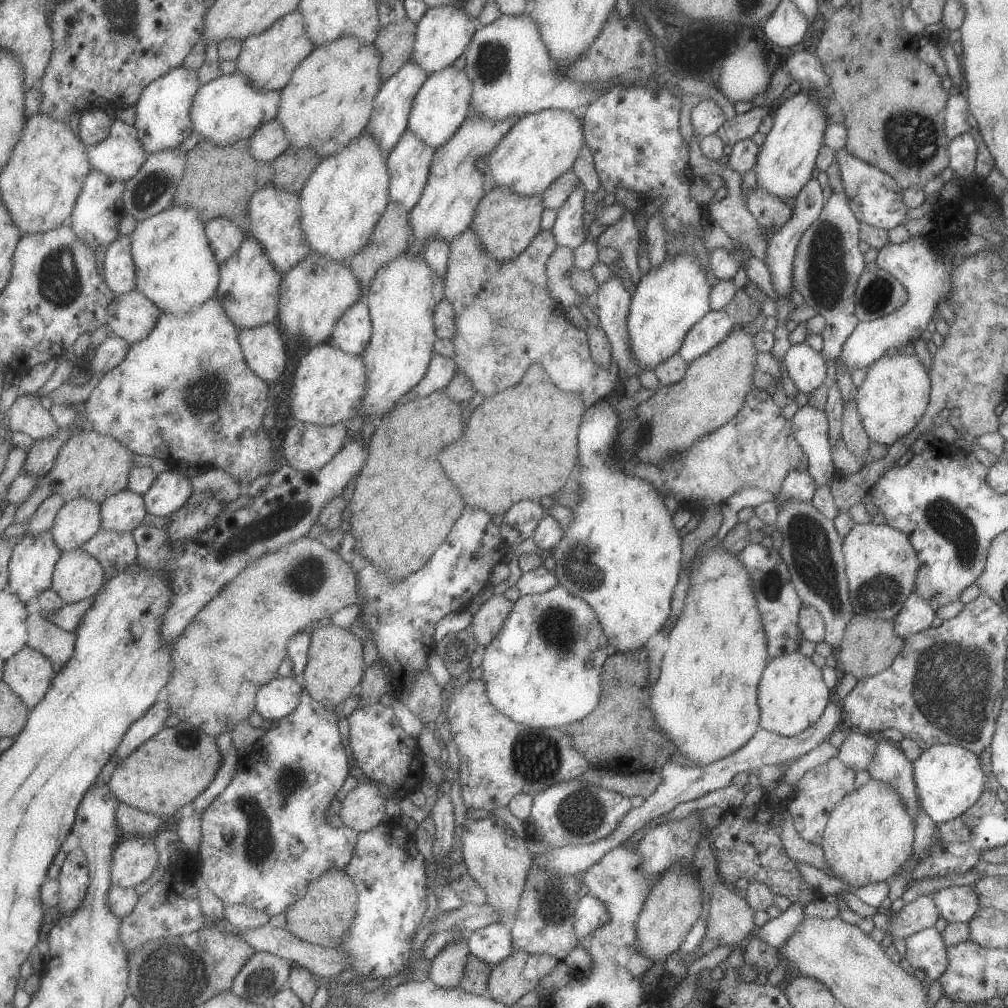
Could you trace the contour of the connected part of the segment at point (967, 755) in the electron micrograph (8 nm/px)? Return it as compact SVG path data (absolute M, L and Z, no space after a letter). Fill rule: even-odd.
M937 744L923 751L913 762L913 777L920 806L934 823L946 822L960 816L978 800L985 789L986 780L978 757L961 746Z

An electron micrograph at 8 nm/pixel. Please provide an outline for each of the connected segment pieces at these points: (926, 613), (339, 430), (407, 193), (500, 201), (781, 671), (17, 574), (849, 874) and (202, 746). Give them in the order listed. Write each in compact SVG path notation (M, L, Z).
M914 590L908 595L900 612L893 618L894 632L906 638L930 627L934 618L936 618L934 608Z
M296 421L285 437L285 458L298 470L320 470L346 448L351 438L347 423L328 427Z
M408 129L390 154L393 170L392 200L413 211L426 192L437 149L428 146L416 132Z
M508 186L490 188L487 197L478 208L478 214L473 224L476 232L482 238L486 252L490 252L500 262L522 256L532 246L538 234L544 230L543 218L548 209L545 202L544 194L522 196Z
M799 651L770 659L758 690L758 706L762 729L783 737L794 736L818 722L831 702L830 687L824 682L821 668Z
M52 530L40 536L24 535L15 545L11 560L11 591L18 594L26 604L30 604L34 598L39 598L40 594L53 588L57 566L64 553Z
M870 779L864 786L856 787L852 794L847 794L836 810L832 811L824 829L822 848L825 860L836 878L848 883L850 888L862 888L868 884L884 882L892 878L913 855L915 840L915 824L900 794L892 790L886 782Z
M191 722L166 727L145 742L114 771L111 786L122 803L161 817L176 816L186 804L196 802L212 786L224 764L218 738Z

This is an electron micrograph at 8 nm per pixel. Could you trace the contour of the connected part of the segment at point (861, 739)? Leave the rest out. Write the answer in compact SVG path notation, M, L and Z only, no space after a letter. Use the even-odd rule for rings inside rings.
M849 727L846 739L839 748L838 757L855 773L859 770L868 771L876 752L876 741L876 735Z

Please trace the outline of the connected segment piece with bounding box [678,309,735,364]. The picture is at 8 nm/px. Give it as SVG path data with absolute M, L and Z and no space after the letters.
M724 309L710 311L690 328L678 349L678 354L689 364L696 358L708 354L714 346L718 346L732 332L734 326L733 318L730 318Z

